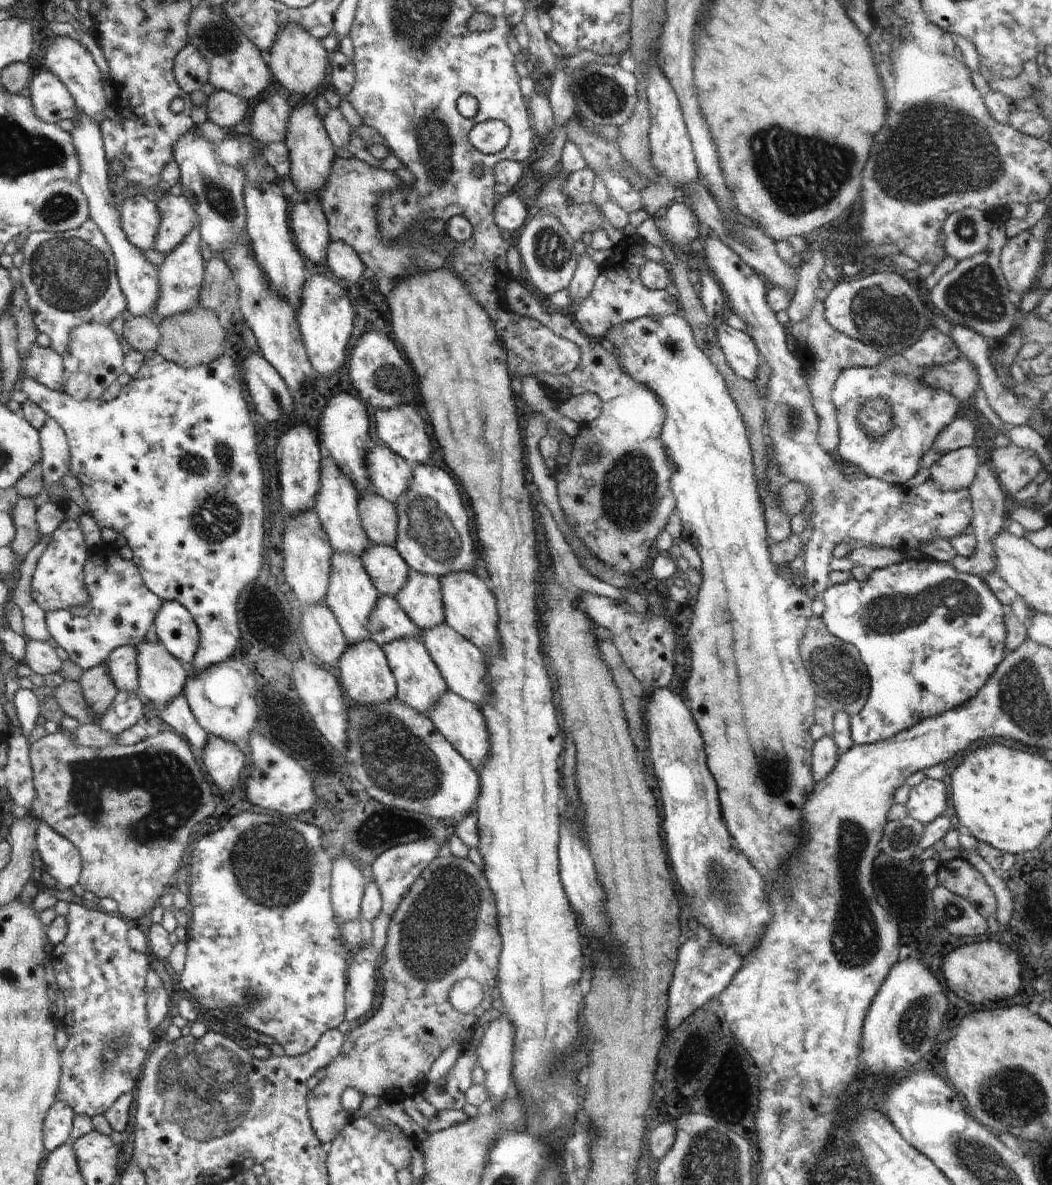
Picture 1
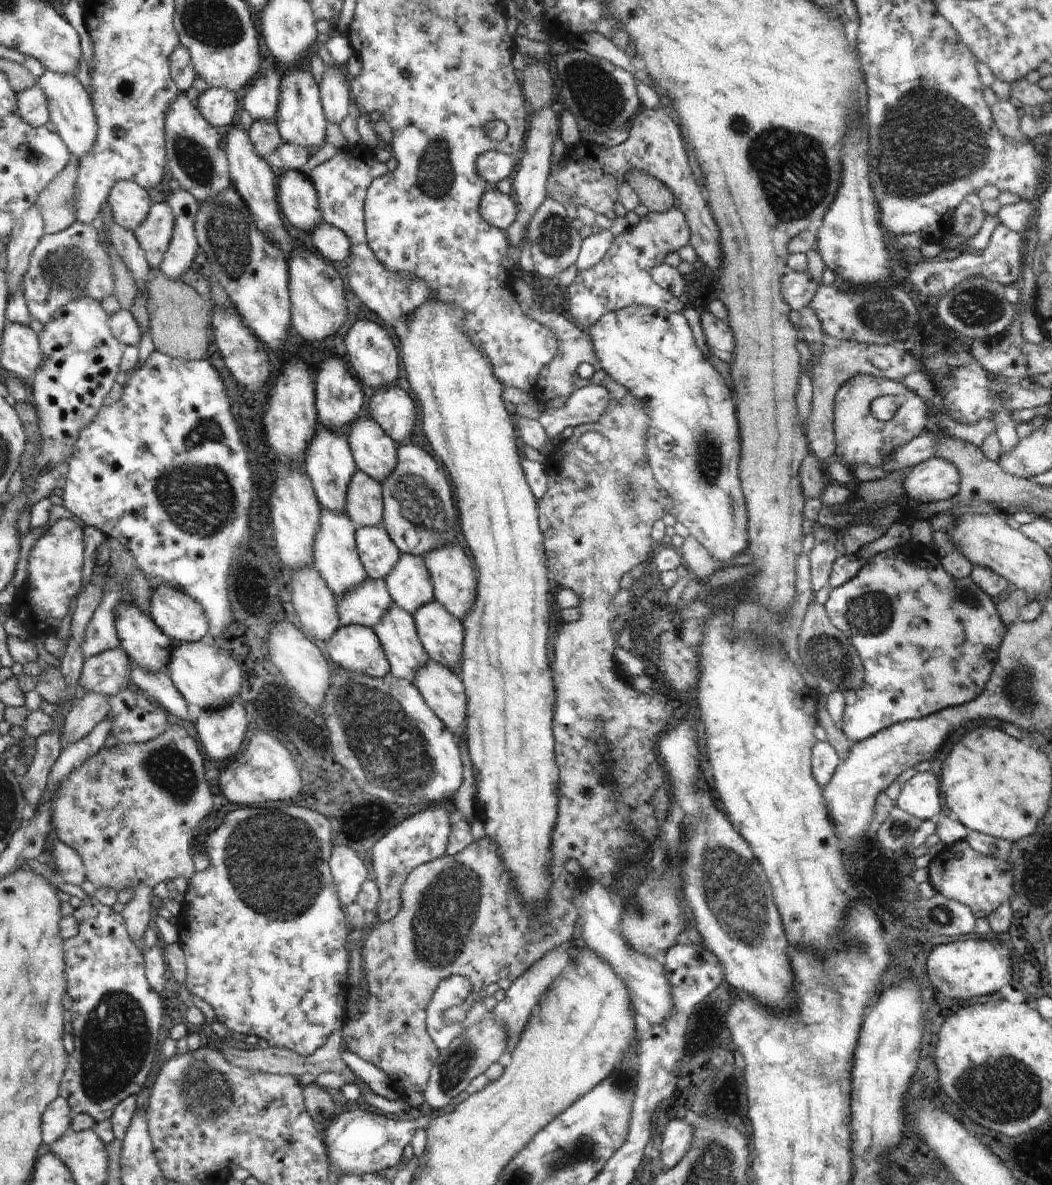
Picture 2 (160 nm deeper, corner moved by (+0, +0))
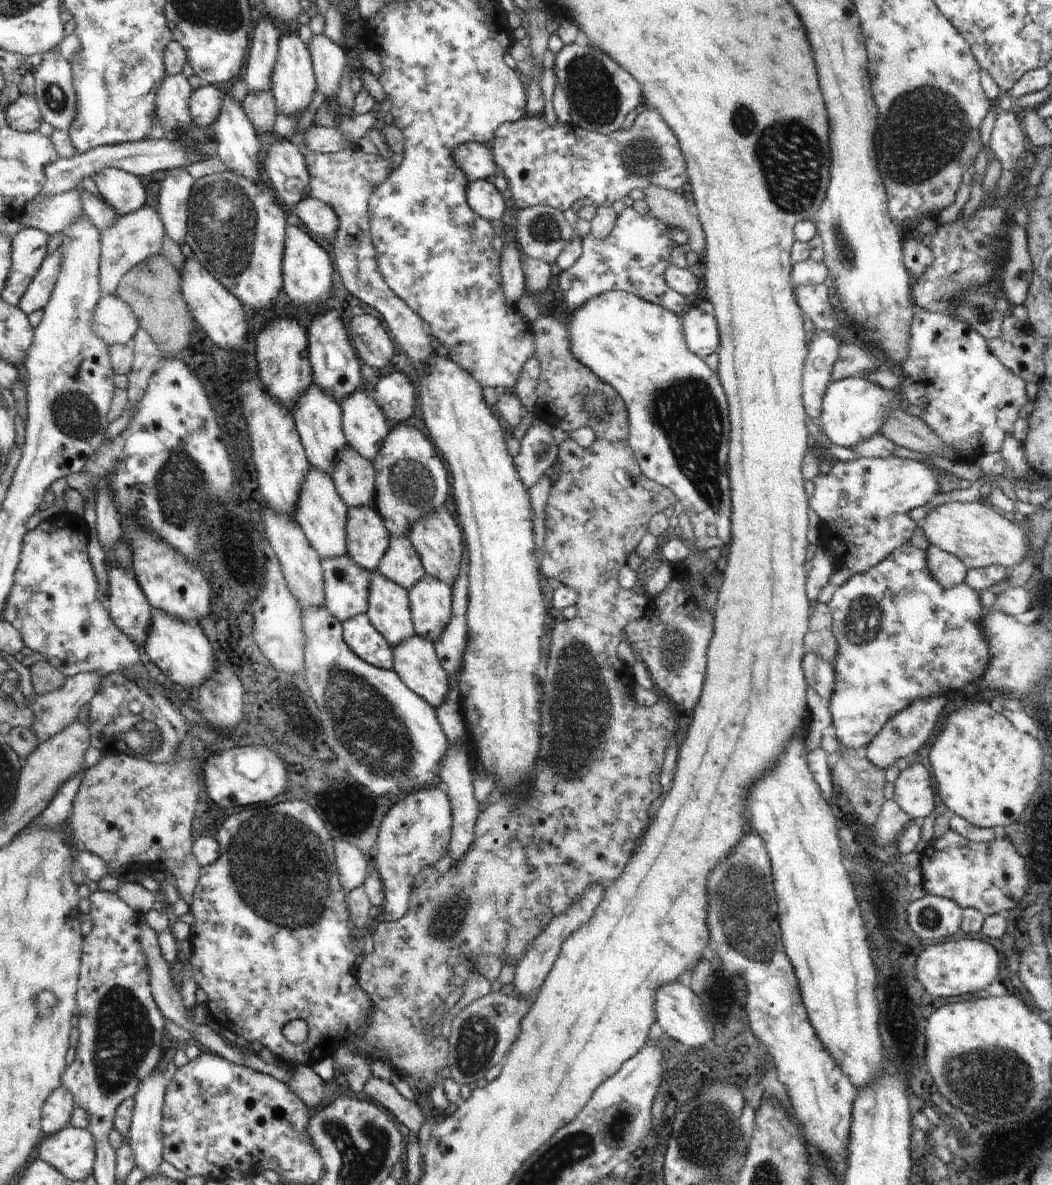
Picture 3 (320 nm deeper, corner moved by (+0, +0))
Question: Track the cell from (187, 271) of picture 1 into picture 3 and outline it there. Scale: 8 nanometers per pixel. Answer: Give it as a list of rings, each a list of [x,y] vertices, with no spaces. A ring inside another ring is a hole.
[[[178,170],[176,176],[168,175],[162,180],[158,194],[158,212],[166,235],[174,244],[182,244],[188,232],[188,200],[190,199],[194,178],[186,170]]]

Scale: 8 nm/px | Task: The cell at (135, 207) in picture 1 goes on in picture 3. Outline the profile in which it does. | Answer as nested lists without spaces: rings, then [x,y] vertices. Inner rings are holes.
[[[104,168],[92,176],[101,200],[118,216],[146,207],[146,190],[139,178],[116,168]]]

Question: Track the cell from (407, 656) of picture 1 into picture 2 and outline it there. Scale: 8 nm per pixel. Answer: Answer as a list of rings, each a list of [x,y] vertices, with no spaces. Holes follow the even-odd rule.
[[[392,602],[371,629],[381,642],[391,673],[412,682],[415,670],[430,659],[420,644],[413,616]]]

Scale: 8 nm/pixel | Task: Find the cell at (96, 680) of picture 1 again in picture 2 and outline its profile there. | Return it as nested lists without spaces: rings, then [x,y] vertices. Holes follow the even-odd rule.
[[[86,693],[81,700],[75,700],[61,730],[61,752],[68,745],[83,739],[99,722],[107,718],[110,710],[107,698],[105,694]]]

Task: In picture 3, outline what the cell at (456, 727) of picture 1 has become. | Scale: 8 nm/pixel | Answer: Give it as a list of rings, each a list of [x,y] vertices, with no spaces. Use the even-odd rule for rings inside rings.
[[[410,636],[404,642],[400,642],[396,648],[393,648],[393,671],[398,674],[398,677],[410,688],[416,692],[430,706],[436,708],[438,704],[446,698],[448,694],[448,686],[450,686],[450,678],[446,670],[442,668],[440,660],[436,655],[436,650],[430,640],[422,636]]]

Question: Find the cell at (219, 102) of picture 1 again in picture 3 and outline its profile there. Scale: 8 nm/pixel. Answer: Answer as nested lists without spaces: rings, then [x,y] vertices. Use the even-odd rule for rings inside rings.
[[[203,82],[200,88],[192,90],[190,96],[189,110],[190,118],[196,126],[209,130],[216,122],[220,110],[222,110],[222,98],[224,98],[226,87],[212,85]]]

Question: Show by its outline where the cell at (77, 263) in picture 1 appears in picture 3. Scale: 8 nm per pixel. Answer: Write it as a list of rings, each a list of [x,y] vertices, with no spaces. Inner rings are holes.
[[[58,246],[56,250],[44,258],[42,266],[38,268],[38,272],[30,282],[26,293],[20,298],[18,309],[29,315],[46,308],[46,304],[52,298],[58,274],[60,274],[60,262],[62,262],[62,246]]]

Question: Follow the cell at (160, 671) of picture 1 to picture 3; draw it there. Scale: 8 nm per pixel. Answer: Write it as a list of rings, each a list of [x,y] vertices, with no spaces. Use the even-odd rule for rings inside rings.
[[[112,562],[108,570],[110,606],[108,616],[132,644],[146,648],[148,630],[152,626],[152,606],[142,593],[135,575]]]

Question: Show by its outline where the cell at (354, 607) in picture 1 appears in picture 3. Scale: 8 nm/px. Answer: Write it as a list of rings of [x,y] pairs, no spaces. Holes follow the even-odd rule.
[[[310,468],[304,482],[302,490],[298,492],[298,502],[296,502],[296,518],[308,543],[318,554],[320,560],[326,558],[340,558],[348,554],[346,550],[346,524],[348,524],[348,510],[346,504],[342,502],[331,476],[318,468]]]

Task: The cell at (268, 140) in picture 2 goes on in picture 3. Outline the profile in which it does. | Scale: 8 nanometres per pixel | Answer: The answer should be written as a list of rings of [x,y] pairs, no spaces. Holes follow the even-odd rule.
[[[266,90],[262,94],[249,92],[242,100],[241,106],[257,134],[272,134],[274,132],[278,114],[275,110],[271,90]]]

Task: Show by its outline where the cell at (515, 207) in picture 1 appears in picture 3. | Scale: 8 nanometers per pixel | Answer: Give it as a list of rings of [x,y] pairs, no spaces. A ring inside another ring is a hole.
[[[489,180],[468,181],[466,186],[467,204],[484,220],[491,222],[500,220],[505,212],[505,200]]]

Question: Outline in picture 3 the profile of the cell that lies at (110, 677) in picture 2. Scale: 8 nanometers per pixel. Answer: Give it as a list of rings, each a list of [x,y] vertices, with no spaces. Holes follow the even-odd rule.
[[[98,670],[79,673],[68,677],[60,690],[54,690],[54,692],[48,692],[48,694],[42,694],[42,696],[36,695],[32,698],[32,704],[28,708],[34,712],[36,718],[34,718],[34,724],[30,726],[30,730],[34,732],[39,743],[59,734],[66,726],[70,726],[74,720],[77,720],[78,710],[90,703],[93,696],[96,696],[96,692],[100,690],[100,680],[104,675],[102,671]]]

